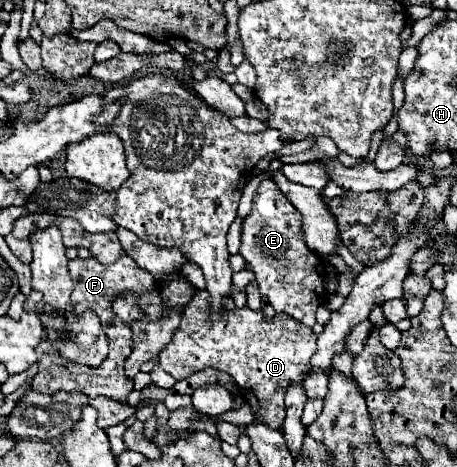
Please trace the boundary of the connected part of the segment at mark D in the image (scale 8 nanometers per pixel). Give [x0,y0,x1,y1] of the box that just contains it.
[160,291,314,429]

